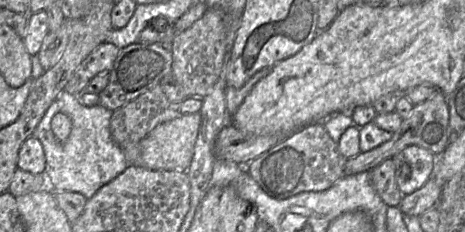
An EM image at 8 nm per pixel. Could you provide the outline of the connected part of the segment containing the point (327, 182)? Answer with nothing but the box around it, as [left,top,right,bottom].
[246,122,344,199]

